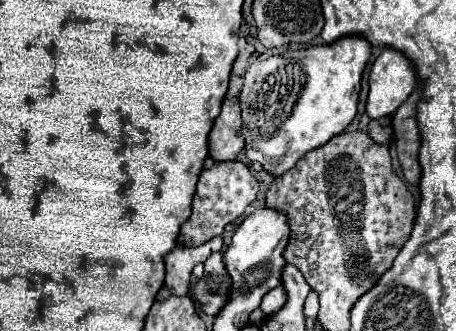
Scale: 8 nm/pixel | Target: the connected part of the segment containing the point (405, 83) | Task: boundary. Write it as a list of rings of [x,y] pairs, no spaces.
[[[386,48],[376,58],[370,72],[370,94],[366,102],[368,116],[390,116],[416,86],[418,74],[412,60],[396,48]]]

